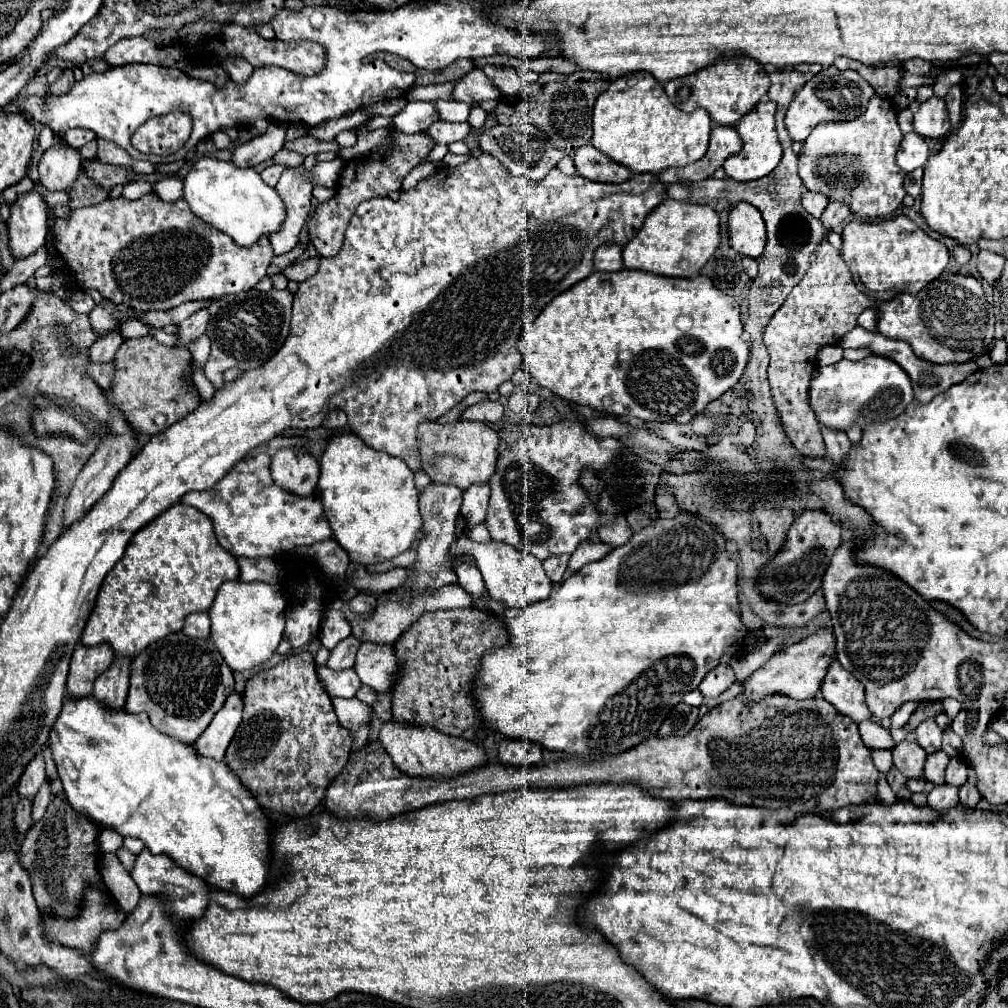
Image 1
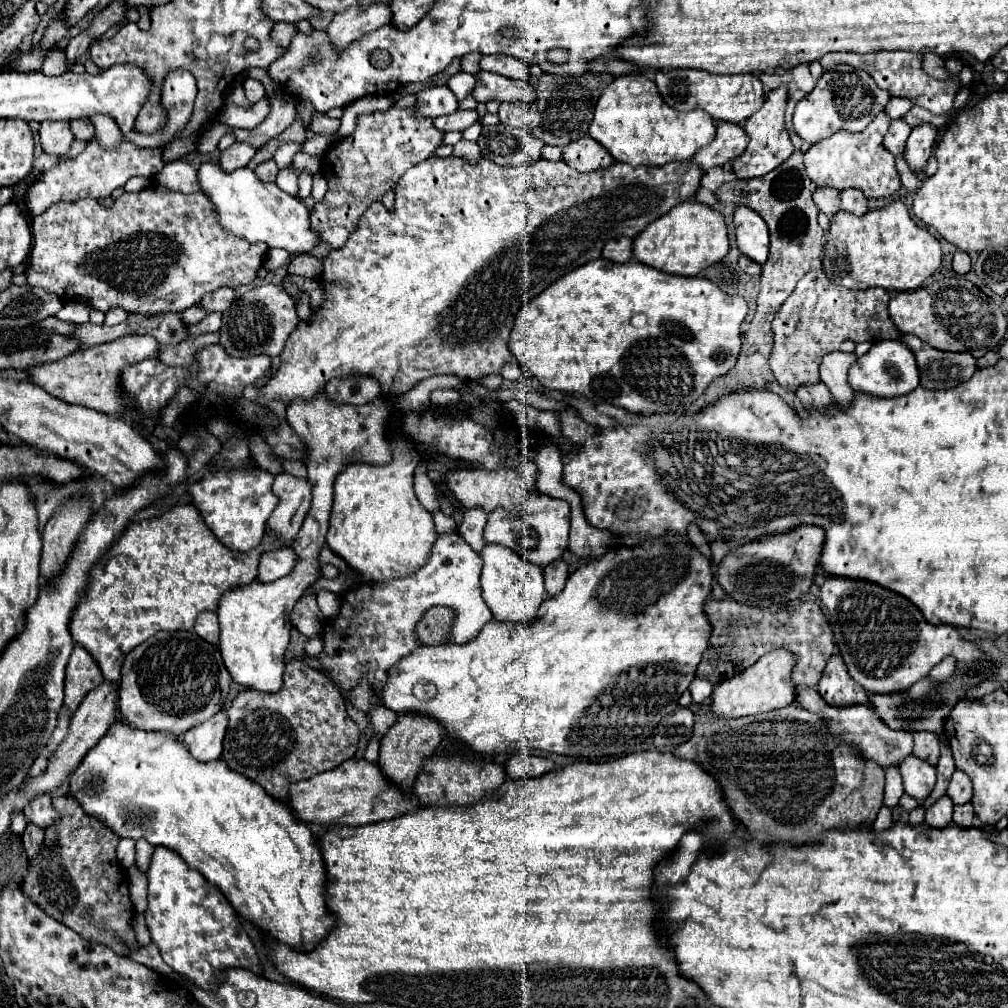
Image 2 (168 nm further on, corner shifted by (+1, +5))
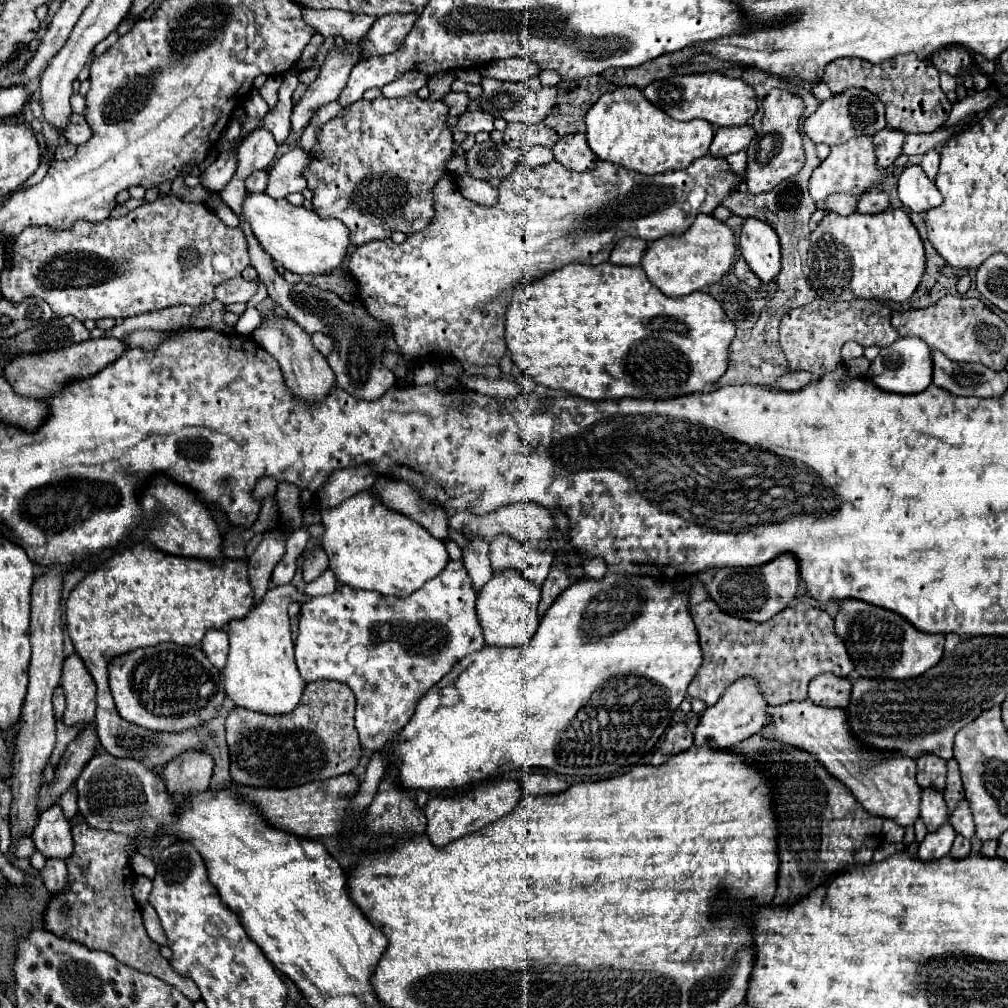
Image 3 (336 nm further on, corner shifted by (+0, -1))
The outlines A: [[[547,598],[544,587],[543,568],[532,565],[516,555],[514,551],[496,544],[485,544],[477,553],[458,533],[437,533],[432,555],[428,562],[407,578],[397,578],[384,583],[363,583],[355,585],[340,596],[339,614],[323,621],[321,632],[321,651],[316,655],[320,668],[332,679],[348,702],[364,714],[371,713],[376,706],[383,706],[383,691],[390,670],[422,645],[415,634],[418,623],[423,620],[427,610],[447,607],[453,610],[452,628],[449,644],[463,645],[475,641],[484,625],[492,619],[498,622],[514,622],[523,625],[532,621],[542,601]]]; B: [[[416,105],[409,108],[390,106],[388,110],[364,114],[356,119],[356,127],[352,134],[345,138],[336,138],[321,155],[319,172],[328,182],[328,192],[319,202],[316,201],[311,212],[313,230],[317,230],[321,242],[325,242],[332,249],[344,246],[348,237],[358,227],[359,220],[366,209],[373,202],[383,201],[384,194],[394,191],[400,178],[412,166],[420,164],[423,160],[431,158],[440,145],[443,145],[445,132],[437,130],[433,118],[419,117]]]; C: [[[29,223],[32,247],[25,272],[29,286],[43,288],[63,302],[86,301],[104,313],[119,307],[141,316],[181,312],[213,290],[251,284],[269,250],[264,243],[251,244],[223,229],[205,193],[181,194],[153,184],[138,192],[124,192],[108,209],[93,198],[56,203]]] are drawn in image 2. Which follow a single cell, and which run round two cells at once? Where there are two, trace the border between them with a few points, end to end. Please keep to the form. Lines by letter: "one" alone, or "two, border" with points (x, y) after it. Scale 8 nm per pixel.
A: two, border (479, 553), (482, 561), (479, 577), (481, 597), (493, 618)
B: one
C: one

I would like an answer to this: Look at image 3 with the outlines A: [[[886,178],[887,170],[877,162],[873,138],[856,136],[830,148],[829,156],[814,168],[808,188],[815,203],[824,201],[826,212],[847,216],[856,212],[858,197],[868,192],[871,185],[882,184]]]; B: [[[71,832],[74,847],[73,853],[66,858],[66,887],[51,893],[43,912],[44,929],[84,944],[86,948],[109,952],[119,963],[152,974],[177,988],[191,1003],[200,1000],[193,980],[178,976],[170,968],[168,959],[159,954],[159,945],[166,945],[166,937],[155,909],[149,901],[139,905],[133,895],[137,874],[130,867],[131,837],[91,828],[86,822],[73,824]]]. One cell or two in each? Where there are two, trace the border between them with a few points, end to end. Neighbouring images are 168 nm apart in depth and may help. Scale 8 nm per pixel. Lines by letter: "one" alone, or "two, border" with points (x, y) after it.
A: two, border (857, 197), (845, 192), (835, 192), (830, 194), (824, 201)
B: two, border (141, 906), (139, 908), (141, 910), (142, 924), (146, 933), (158, 945)

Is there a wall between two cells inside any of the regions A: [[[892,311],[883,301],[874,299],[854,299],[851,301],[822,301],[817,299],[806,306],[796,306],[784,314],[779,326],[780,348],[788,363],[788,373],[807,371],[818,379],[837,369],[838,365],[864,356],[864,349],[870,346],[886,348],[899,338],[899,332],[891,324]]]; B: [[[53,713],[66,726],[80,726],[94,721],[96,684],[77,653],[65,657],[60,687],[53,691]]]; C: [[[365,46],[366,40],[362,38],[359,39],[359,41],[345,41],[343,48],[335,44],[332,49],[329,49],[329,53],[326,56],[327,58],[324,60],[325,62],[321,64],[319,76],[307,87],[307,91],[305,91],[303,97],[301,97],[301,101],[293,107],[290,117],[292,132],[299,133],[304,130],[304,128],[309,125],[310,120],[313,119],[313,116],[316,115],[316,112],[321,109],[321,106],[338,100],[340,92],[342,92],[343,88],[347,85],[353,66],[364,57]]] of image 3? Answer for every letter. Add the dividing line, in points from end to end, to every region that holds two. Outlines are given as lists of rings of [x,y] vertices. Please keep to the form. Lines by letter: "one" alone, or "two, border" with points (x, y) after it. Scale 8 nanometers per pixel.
A: two, border (864, 348), (853, 339), (850, 339), (840, 349), (842, 362)
B: two, border (60, 686), (65, 698), (62, 718)
C: one

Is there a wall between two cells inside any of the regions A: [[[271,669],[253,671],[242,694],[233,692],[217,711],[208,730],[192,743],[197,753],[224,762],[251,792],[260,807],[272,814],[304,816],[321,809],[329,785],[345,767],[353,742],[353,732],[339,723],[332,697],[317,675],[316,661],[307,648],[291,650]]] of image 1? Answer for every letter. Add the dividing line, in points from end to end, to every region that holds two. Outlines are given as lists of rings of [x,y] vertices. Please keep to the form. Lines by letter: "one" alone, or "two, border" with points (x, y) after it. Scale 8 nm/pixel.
A: two, border (242, 694), (241, 720), (225, 751), (224, 761)

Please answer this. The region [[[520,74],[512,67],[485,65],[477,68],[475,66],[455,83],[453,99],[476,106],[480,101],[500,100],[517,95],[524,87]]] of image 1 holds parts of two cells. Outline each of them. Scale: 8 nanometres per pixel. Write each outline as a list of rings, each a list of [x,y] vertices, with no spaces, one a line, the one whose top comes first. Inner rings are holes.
[[[485,65],[481,70],[483,70],[484,75],[495,84],[496,89],[499,91],[500,98],[517,95],[520,89],[524,87],[524,83],[520,79],[521,73],[512,67]]]
[[[477,66],[460,77],[453,87],[452,95],[454,100],[470,106],[476,106],[480,101],[500,100],[495,84]]]

